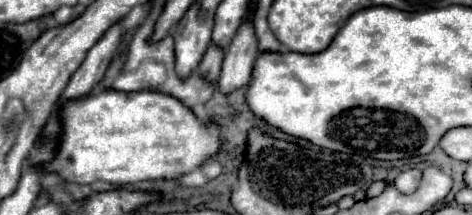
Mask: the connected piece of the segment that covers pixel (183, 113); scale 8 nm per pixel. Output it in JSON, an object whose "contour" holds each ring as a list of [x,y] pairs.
{"contour":[[[102,91],[98,95],[88,93],[84,99],[68,99],[68,103],[60,107],[60,123],[64,123],[60,147],[56,147],[56,155],[48,163],[42,163],[40,169],[78,185],[92,185],[96,181],[134,185],[148,179],[176,179],[200,167],[220,149],[220,129],[216,125],[202,125],[184,103],[158,91]]]}

